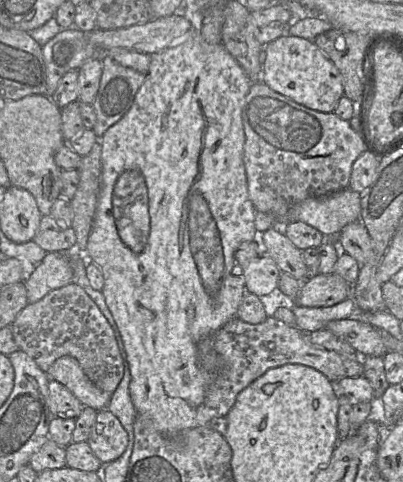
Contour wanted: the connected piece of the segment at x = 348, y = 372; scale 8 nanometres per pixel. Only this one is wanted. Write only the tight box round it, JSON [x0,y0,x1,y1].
[198,316,363,436]

